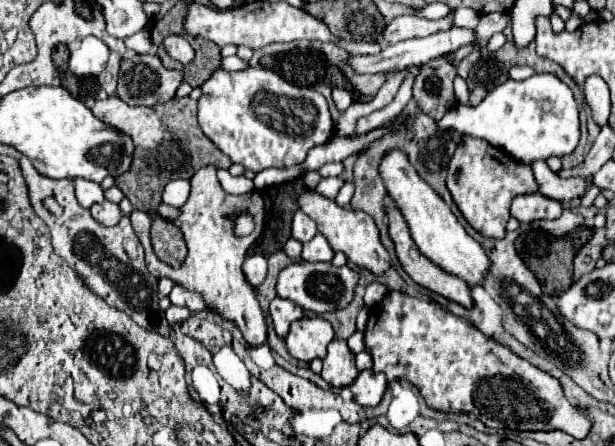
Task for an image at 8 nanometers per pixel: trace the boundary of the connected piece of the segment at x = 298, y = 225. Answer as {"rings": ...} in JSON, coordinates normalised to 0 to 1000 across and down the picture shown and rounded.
{"rings":[[[481,471],[478,493],[475,493],[475,534],[488,538],[488,543],[501,543],[517,525],[514,498],[507,489],[501,489],[491,471]]]}

